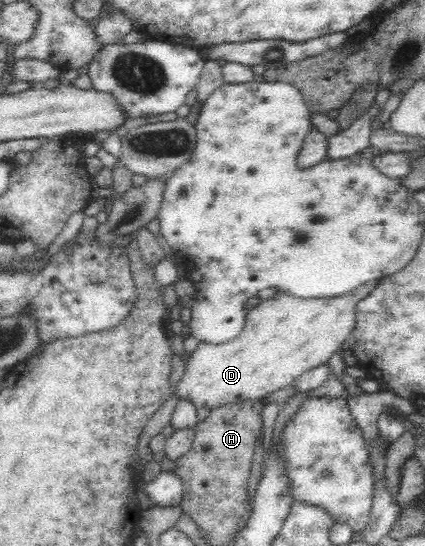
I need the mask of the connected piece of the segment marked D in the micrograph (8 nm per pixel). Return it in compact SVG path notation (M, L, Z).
M375 281L375 283L367 283L367 285L361 285L361 287L355 287L355 291L351 290L347 295L341 295L341 297L321 297L321 299L297 299L297 297L293 297L292 295L287 295L284 291L278 291L276 297L271 299L265 299L260 302L257 306L248 309L246 311L246 318L244 319L243 327L239 332L237 337L234 337L231 341L226 341L225 343L205 343L200 341L197 348L190 353L190 357L188 358L187 363L184 365L184 374L176 383L173 391L175 395L177 395L178 399L188 399L191 403L194 403L195 407L208 407L210 410L215 409L215 407L221 407L221 405L227 405L227 403L241 403L241 401L247 401L247 399L257 399L262 400L267 393L275 392L277 390L282 390L284 387L291 386L291 383L299 377L299 375L303 375L305 371L309 371L309 369L313 369L313 367L317 367L321 364L327 364L328 359L337 351L341 350L343 342L347 339L347 336L351 333L352 327L356 321L355 312L356 312L356 303L359 299L363 299L363 297L367 297L367 293L377 285L379 281Z

